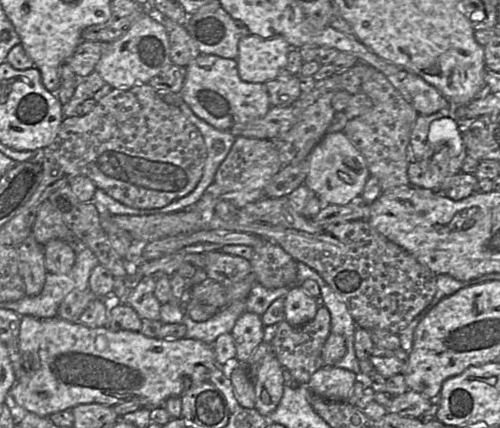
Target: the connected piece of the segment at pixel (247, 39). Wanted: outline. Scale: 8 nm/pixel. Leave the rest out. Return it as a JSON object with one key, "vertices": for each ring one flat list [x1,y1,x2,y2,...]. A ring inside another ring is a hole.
{"vertices":[[248,34,238,43,236,58,239,77,250,83,266,83,286,68,288,53,292,47,281,35,262,38]]}

